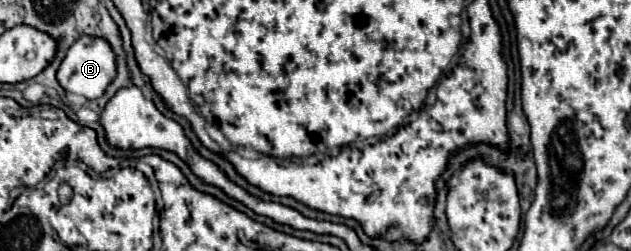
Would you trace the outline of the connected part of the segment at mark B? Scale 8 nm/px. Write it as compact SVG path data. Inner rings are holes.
M82 36L76 44L72 44L56 72L56 80L64 90L80 94L88 100L100 98L114 76L116 76L116 56L110 44L102 38L92 38L92 36Z

